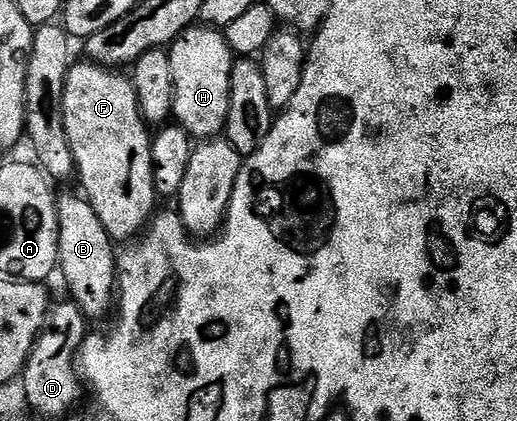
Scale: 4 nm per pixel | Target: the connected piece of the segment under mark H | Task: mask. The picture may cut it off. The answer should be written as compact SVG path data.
M213 26L186 29L169 45L174 75L173 119L191 138L214 138L226 127L230 105L230 75L236 59L225 35Z

